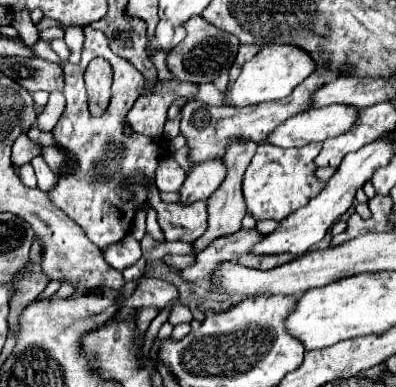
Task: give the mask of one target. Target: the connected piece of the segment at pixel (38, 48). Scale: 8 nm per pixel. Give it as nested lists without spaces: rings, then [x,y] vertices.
[[[38,40],[38,42],[36,42],[36,46],[32,46],[32,50],[36,52],[36,56],[40,56],[40,58],[44,58],[44,60],[48,60],[48,62],[56,62],[56,64],[64,66],[64,62],[58,58],[58,54],[50,48],[50,44],[48,44],[48,42]]]

